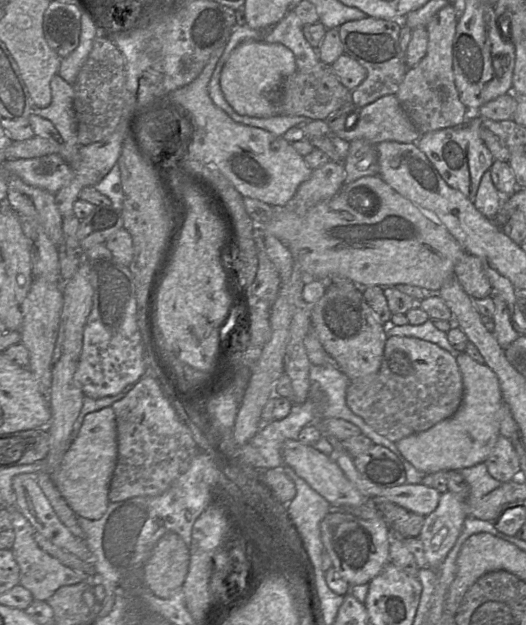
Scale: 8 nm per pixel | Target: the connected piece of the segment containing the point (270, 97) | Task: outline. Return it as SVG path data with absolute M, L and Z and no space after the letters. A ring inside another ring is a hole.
M246 41L237 46L226 61L220 77L224 98L239 115L268 118L280 113L284 80L295 71L293 52L280 43Z

